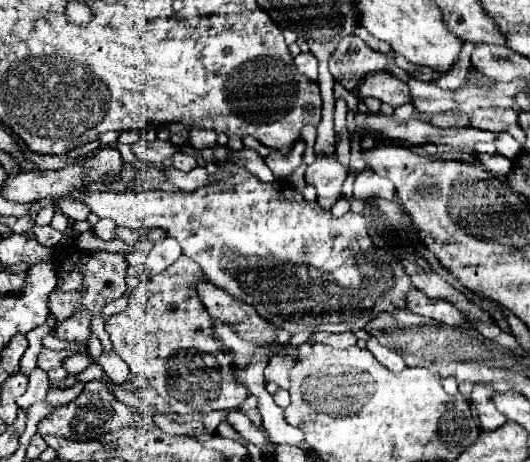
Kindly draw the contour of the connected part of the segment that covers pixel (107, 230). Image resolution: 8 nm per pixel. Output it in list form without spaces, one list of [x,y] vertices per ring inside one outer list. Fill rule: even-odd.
[[[99,220],[97,226],[95,226],[95,234],[101,238],[101,240],[113,240],[115,236],[115,224],[111,224],[111,220]]]

